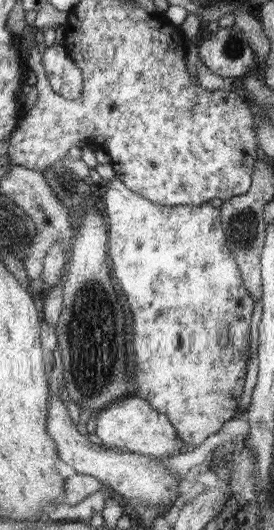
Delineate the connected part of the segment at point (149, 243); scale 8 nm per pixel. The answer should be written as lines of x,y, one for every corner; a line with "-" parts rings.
118,178
104,183
101,202
103,211
106,212
106,220
109,220
109,255
114,265
114,276
118,280
120,290
129,300
130,308
133,309
131,346
134,347
134,384
144,400
149,401
158,412
168,415
185,444
185,447
177,450
182,454
188,448
200,446
208,436
220,431
227,420
234,420
234,416
238,416
239,408
242,408
242,396
246,396
246,375
250,372
250,364
246,362
245,357
247,348
250,348
250,336
254,336
254,312
258,312
258,300
254,300
249,289
245,287
241,269
238,268
237,259
224,232
221,209
210,203
177,207
156,204
143,197
141,193
134,192
125,181

